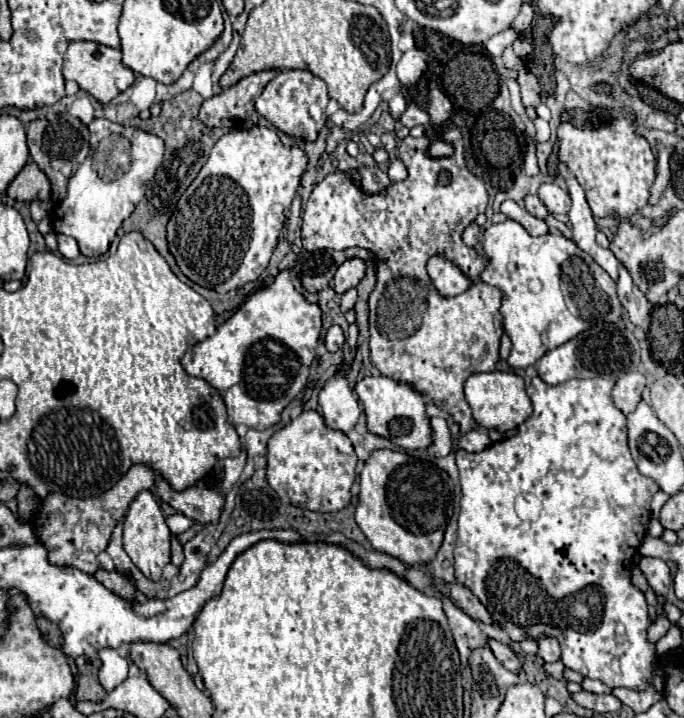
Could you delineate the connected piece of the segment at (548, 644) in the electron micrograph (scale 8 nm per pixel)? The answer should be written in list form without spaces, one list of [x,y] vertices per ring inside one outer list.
[[[546,636],[546,638],[540,638],[538,644],[540,644],[538,656],[540,656],[544,662],[556,662],[556,660],[560,660],[560,644],[558,644],[556,638]]]

